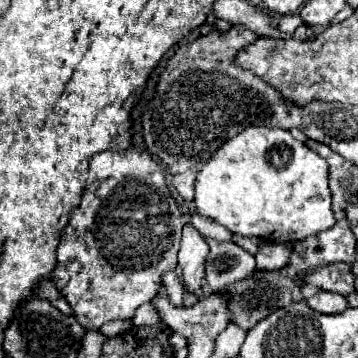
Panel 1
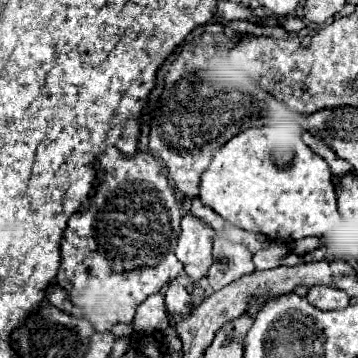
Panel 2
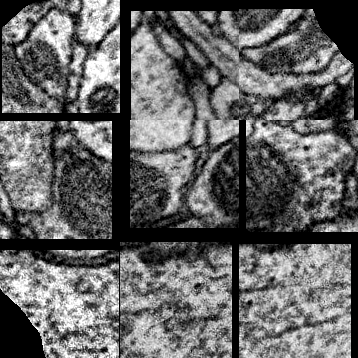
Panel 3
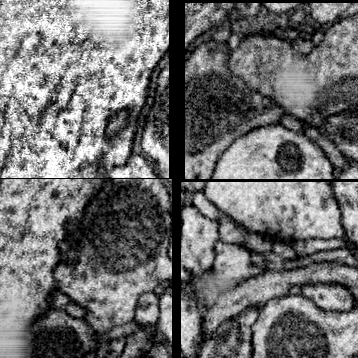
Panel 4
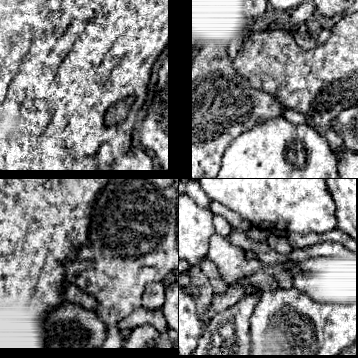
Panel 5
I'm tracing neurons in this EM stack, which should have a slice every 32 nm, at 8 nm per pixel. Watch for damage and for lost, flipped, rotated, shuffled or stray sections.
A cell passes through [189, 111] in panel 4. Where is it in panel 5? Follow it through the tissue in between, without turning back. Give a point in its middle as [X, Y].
[216, 106]

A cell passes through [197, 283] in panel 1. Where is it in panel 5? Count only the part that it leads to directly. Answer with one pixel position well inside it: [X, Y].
[194, 225]

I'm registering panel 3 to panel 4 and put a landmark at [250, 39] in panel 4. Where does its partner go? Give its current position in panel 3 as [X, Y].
[16, 206]

